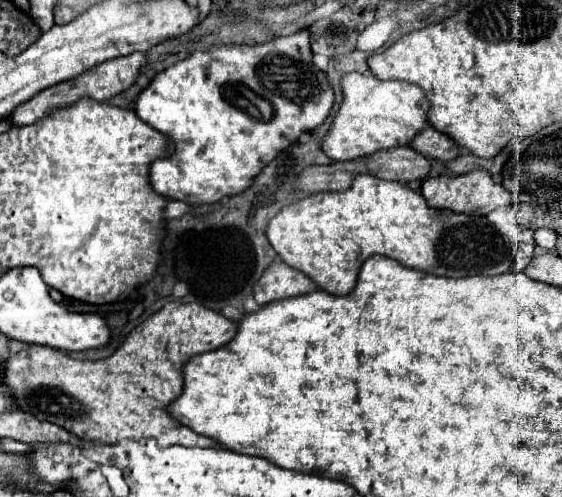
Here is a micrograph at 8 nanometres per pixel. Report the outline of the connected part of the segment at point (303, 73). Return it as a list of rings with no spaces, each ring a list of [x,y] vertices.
[[[300,30],[296,34],[276,38],[276,40],[270,40],[266,44],[256,44],[256,46],[218,46],[218,48],[212,48],[208,52],[194,52],[190,58],[186,58],[186,60],[166,68],[164,72],[156,74],[156,78],[150,82],[150,86],[146,90],[142,90],[140,96],[136,98],[136,114],[146,124],[150,124],[158,132],[170,136],[176,142],[176,152],[170,158],[160,158],[160,160],[152,162],[152,168],[150,168],[152,188],[168,200],[182,200],[182,202],[188,202],[188,204],[212,204],[212,202],[218,202],[224,196],[242,194],[246,188],[250,188],[254,178],[262,172],[262,168],[268,162],[272,162],[288,146],[296,144],[298,138],[304,132],[310,132],[310,130],[318,128],[328,118],[332,106],[334,106],[334,90],[332,90],[326,74],[320,68],[316,68],[314,62],[312,62],[308,30]]]

